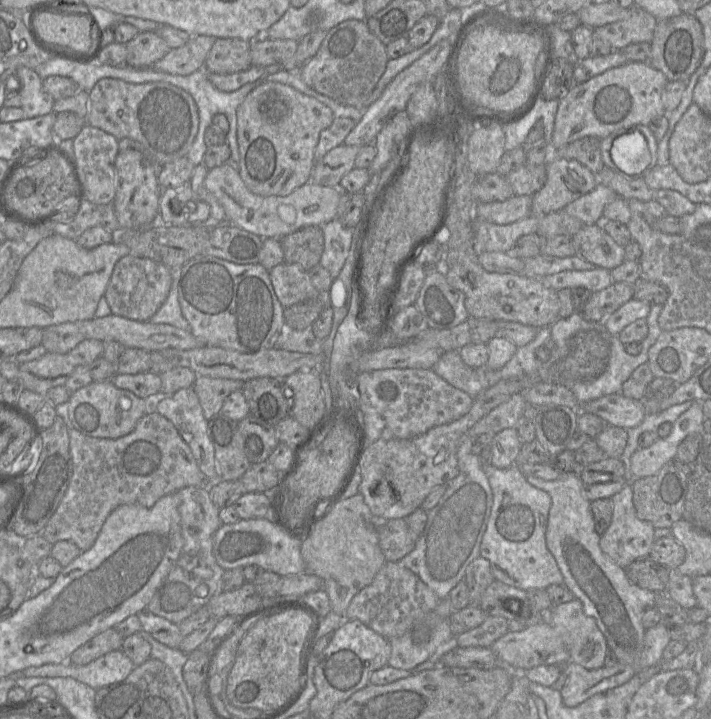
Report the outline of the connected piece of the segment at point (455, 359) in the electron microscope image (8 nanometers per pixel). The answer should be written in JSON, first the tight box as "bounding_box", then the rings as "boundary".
{"bounding_box":[432,351,490,399],"boundary":[[[458,351],[443,352],[432,370],[473,399],[490,385],[490,372],[485,368],[469,367],[462,361]]]}

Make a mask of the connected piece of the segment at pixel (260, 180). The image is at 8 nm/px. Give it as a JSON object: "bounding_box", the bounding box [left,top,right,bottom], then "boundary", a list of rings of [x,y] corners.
{"bounding_box":[236,81,334,196],"boundary":[[[264,81],[247,94],[238,106],[236,115],[240,154],[238,172],[252,193],[260,196],[287,196],[311,180],[314,151],[320,132],[328,128],[334,119],[334,114],[329,107],[291,86]]]}

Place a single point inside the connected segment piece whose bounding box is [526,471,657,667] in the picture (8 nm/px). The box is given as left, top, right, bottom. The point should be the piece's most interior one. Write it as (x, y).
(607, 595)

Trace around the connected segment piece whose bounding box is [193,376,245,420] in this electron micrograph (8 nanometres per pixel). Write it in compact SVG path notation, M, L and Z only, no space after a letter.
M197 376L193 388L199 398L204 416L210 420L221 411L227 396L240 390L245 381Z

